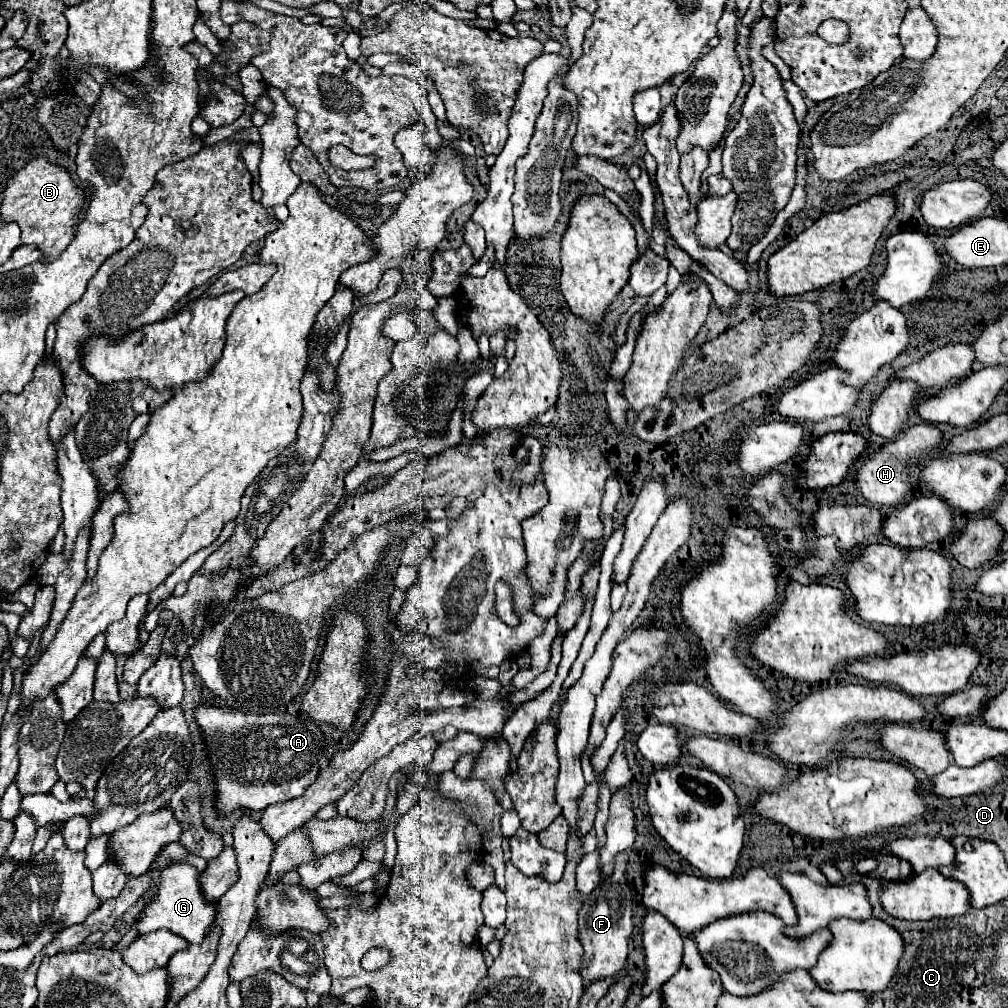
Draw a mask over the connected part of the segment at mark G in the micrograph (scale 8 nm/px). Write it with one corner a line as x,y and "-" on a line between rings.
187,863
169,865
161,871
161,883
157,887
157,893
153,901
147,905
147,909
141,915
139,933
149,933
157,929
169,929
175,935
187,939
189,943
201,943
209,931
213,929
215,921
215,909
217,905
213,901
207,901
201,889
201,871

